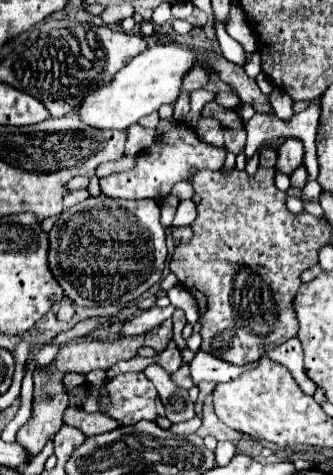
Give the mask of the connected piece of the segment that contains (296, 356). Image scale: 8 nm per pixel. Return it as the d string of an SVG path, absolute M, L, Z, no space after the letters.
M290 339L284 345L268 351L266 355L270 359L282 363L284 367L288 367L288 371L292 373L292 377L296 379L296 383L300 385L300 389L306 391L304 395L314 395L316 385L304 375L304 365L302 365L302 357L304 355L302 355L302 347L300 347L300 341L298 339Z

